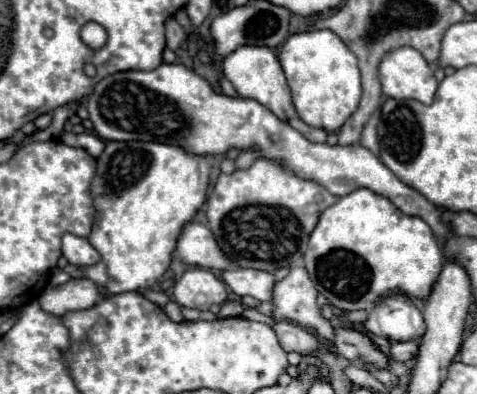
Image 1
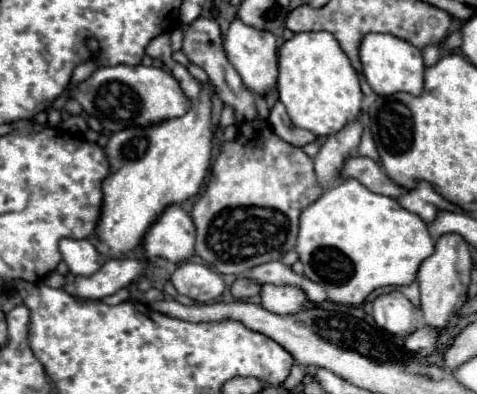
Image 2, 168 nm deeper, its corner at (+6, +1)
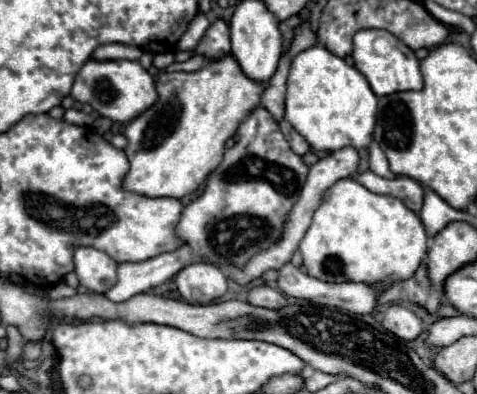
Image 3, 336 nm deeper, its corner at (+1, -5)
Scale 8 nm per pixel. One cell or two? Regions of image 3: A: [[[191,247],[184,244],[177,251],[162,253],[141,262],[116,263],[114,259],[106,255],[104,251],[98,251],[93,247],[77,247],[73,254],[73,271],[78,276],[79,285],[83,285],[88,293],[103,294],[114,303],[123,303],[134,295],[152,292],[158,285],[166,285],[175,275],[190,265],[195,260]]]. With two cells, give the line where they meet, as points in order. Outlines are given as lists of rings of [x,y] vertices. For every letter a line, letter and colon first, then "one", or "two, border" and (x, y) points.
A: two, border (118, 263), (116, 266), (116, 280), (103, 294)

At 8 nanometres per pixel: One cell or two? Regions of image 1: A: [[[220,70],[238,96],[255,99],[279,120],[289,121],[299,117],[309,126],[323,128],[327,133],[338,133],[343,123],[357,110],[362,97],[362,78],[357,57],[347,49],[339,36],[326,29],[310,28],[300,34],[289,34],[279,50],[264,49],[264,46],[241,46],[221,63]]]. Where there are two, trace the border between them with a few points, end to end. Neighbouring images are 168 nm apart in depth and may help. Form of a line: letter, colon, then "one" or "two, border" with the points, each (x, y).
A: two, border (277, 50), (277, 59), (298, 116)

